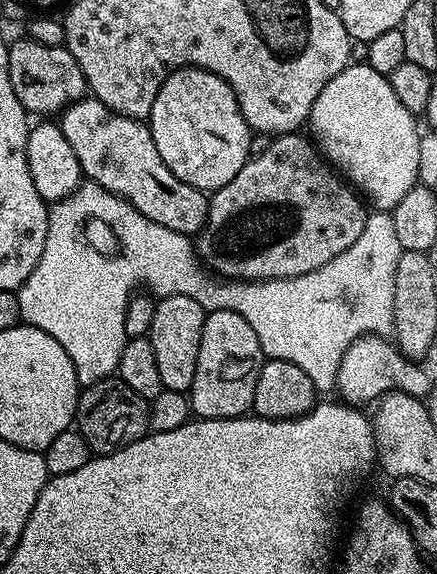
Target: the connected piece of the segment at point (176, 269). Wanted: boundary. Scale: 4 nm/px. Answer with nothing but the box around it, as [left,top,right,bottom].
[16,180,401,392]

